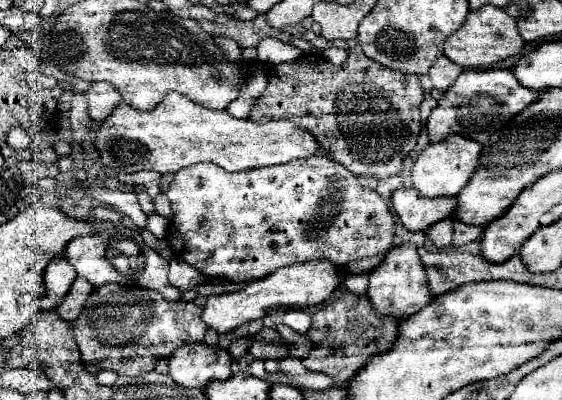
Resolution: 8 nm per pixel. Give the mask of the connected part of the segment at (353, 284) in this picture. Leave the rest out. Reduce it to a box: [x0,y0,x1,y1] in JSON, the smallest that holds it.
[345,273,367,293]

